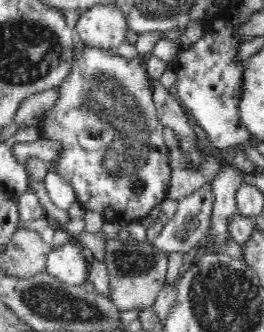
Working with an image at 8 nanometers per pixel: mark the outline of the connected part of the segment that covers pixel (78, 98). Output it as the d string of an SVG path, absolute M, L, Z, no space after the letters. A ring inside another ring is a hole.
M82 46L82 49L75 51L74 55L73 72L71 72L71 76L69 76L67 80L64 80L64 83L59 87L62 96L60 100L57 100L55 106L46 111L47 118L45 118L45 124L43 124L41 130L40 139L59 143L61 145L61 150L63 150L63 152L61 152L61 158L57 160L57 164L50 166L49 170L67 181L67 184L75 191L76 200L85 210L99 212L104 221L122 225L129 224L130 222L140 222L143 216L147 216L157 204L161 204L168 196L170 178L173 174L169 163L169 148L167 144L165 144L163 137L164 127L158 120L156 104L152 100L151 90L148 89L147 81L150 78L147 74L147 69L143 68L143 61L140 58L136 60L123 59L116 56L113 51L96 50L95 48L88 48L87 46ZM135 180L141 180L142 184L144 184L142 191L135 191L135 189L133 189L133 182L135 182Z

